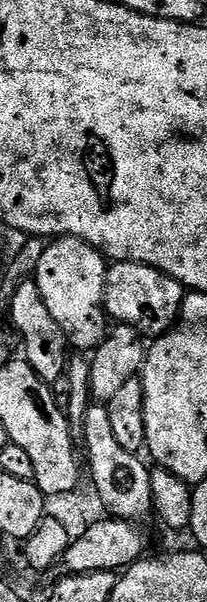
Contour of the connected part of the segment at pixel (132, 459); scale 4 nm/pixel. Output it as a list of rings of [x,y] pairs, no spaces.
[[[88,405],[81,423],[81,429],[89,444],[91,460],[91,482],[99,493],[101,501],[107,505],[106,513],[113,518],[124,520],[140,520],[153,510],[153,487],[151,470],[148,463],[142,462],[139,454],[130,454],[117,444],[117,436],[113,432],[111,411],[106,405]]]

